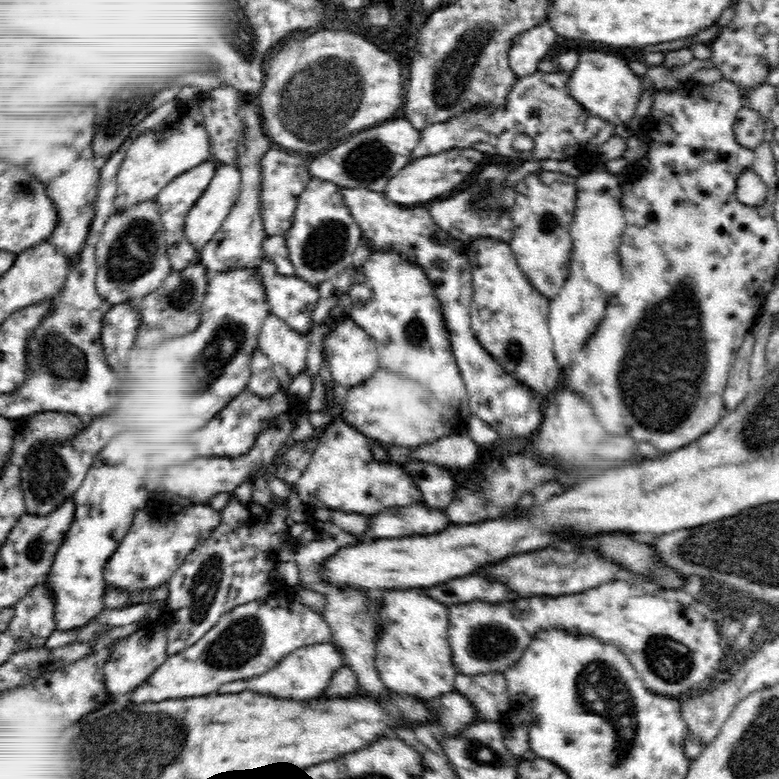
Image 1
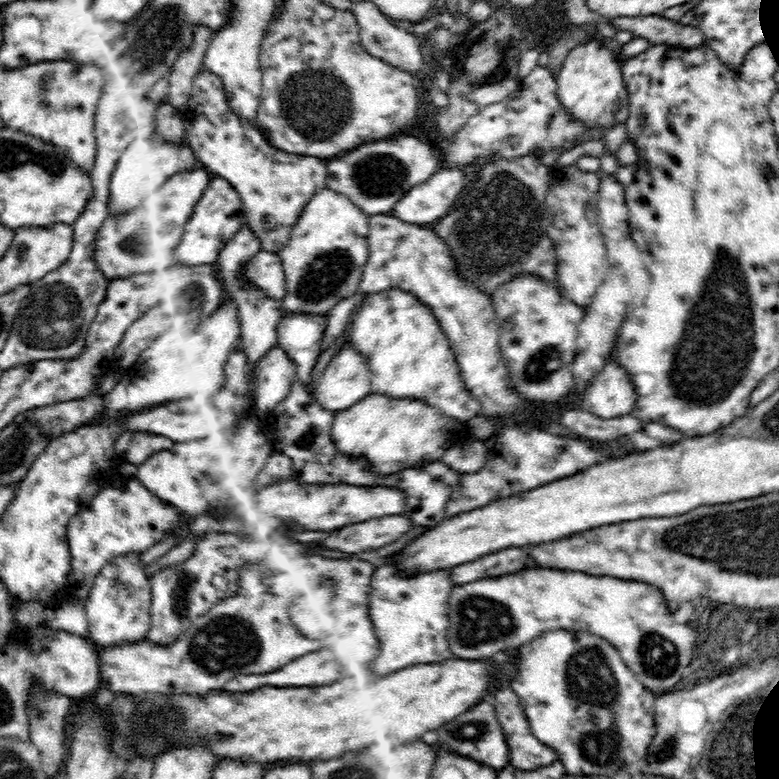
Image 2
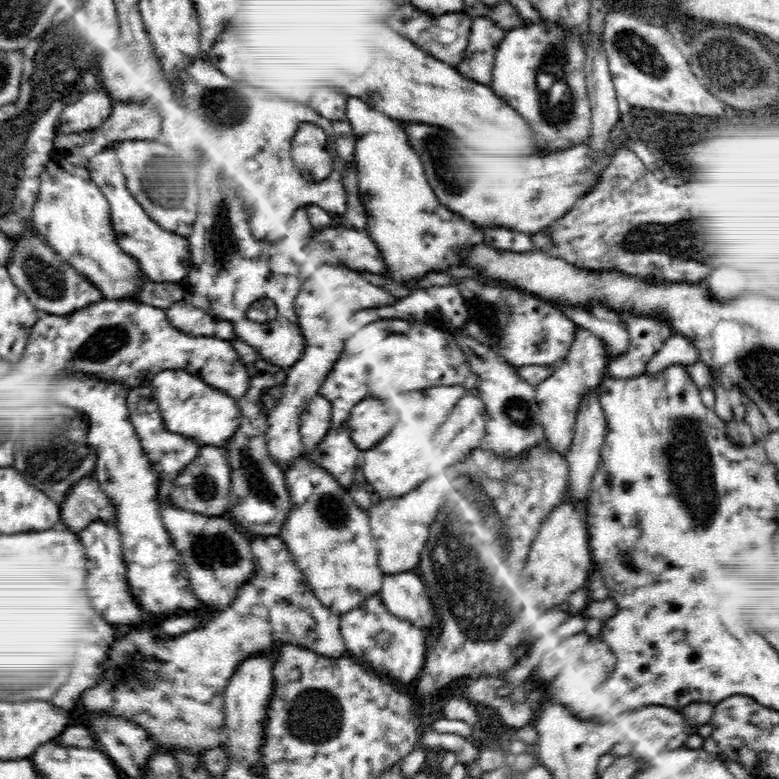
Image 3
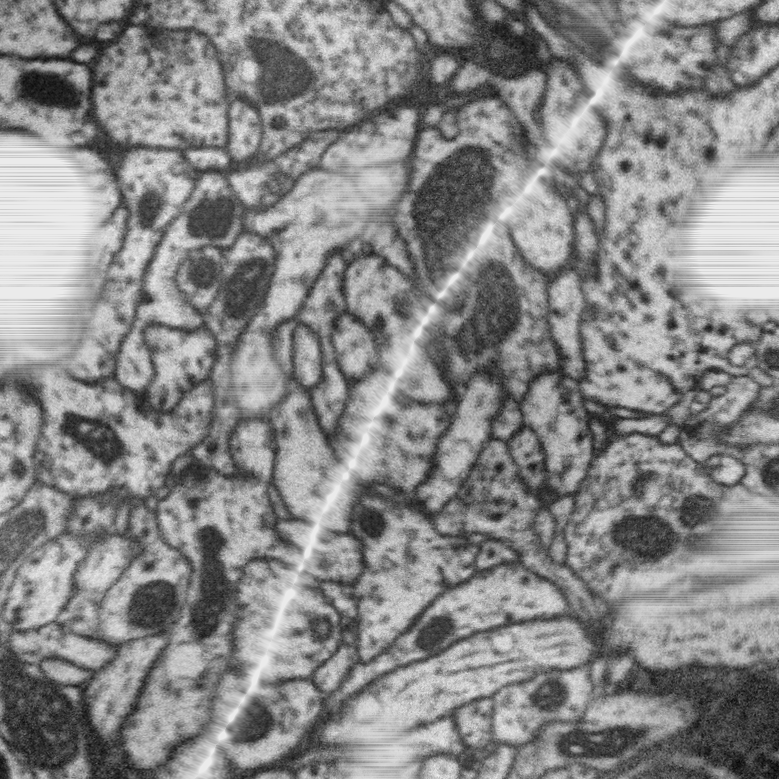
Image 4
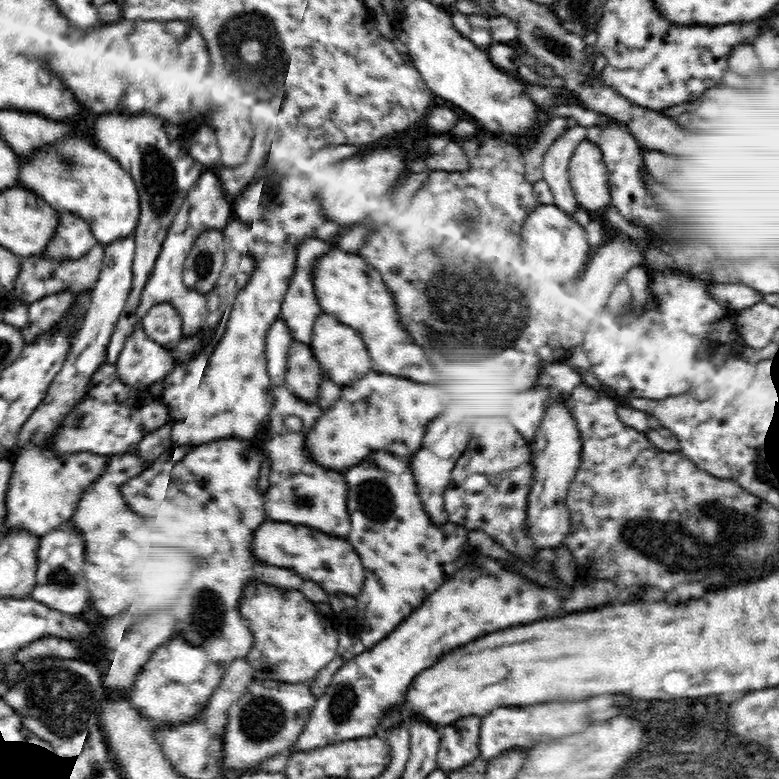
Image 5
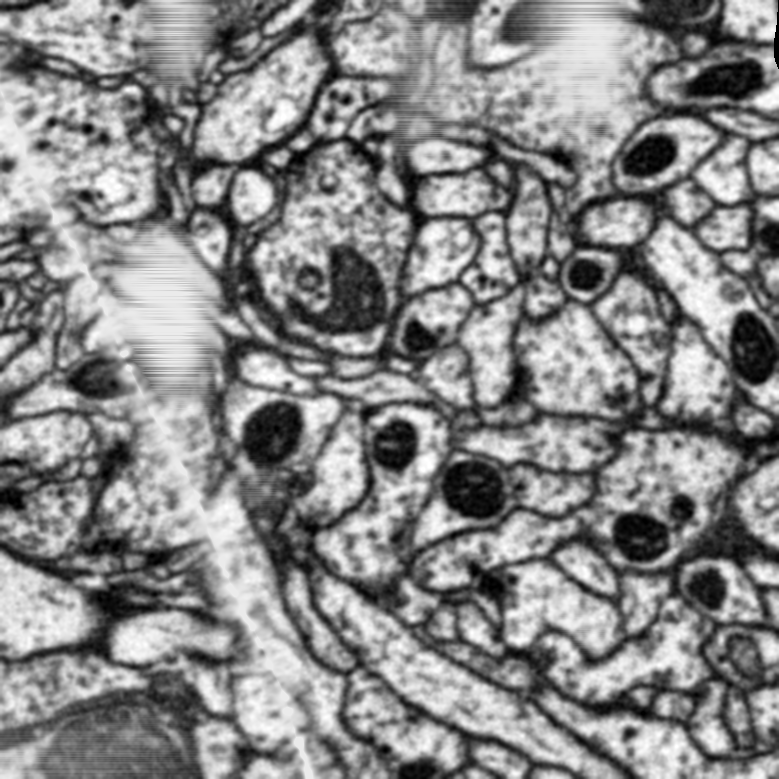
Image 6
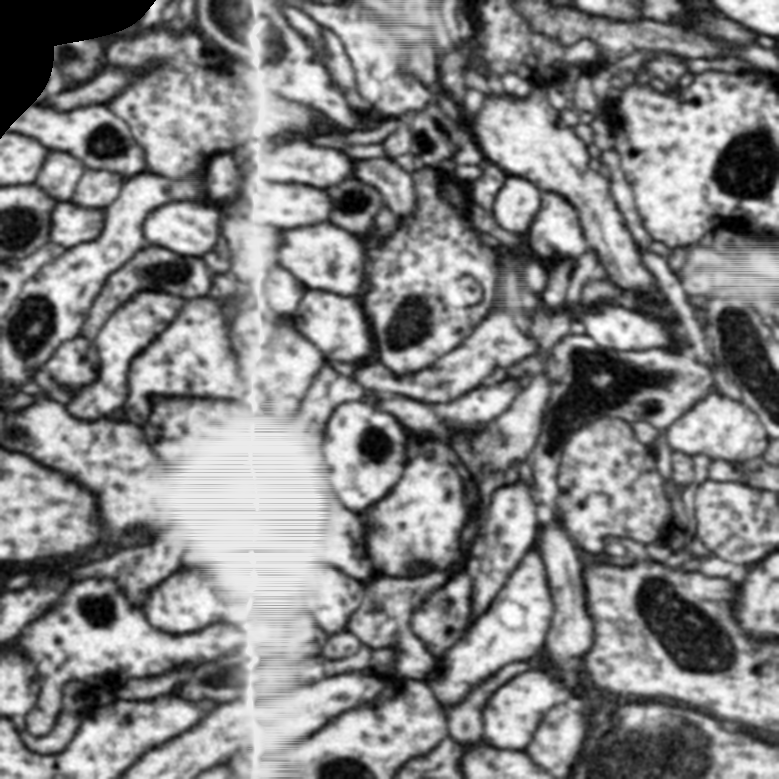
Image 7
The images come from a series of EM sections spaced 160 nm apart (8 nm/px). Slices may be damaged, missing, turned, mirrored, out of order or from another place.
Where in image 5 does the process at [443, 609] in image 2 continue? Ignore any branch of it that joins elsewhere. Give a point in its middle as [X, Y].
[403, 558]

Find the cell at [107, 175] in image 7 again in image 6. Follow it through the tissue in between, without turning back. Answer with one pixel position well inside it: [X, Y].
[687, 204]

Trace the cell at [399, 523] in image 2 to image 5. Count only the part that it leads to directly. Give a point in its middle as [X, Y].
[331, 563]

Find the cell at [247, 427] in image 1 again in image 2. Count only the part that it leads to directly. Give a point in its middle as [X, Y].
[181, 421]

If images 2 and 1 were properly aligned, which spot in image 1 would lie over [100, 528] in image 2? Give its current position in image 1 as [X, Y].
[132, 563]

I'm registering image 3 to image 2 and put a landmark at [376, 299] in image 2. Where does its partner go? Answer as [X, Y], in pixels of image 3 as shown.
[383, 489]

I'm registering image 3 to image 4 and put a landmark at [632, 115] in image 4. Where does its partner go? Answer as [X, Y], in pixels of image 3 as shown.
[630, 670]

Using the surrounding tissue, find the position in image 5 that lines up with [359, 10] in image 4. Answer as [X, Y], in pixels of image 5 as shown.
[357, 37]

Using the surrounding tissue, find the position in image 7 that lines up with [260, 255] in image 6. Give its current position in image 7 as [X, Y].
[515, 270]

